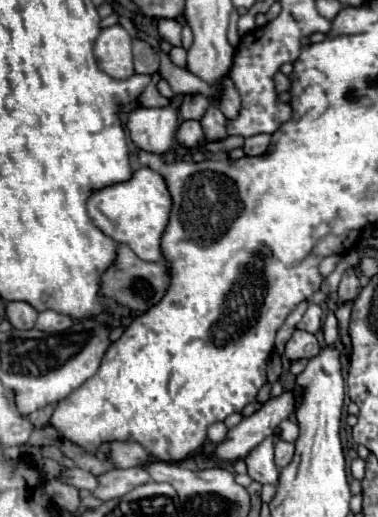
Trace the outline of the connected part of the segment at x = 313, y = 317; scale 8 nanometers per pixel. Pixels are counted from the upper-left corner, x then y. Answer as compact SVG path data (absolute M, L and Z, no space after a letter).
M310 303L310 307L306 309L302 321L298 323L298 329L304 329L304 331L308 331L308 333L316 333L316 331L320 329L320 325L322 325L322 315L324 315L324 313L322 313L320 305Z

